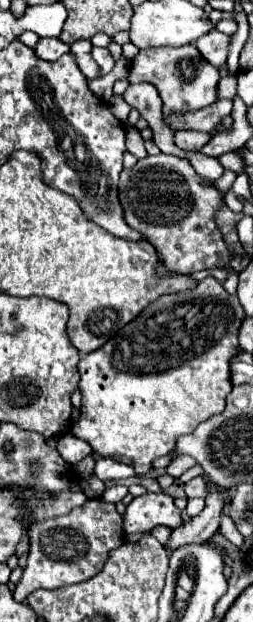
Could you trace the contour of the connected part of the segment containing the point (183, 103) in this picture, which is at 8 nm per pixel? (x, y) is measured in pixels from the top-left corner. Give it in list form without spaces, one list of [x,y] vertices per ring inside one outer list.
[[[183,45],[183,47],[149,47],[141,49],[135,59],[131,61],[131,73],[129,83],[153,83],[163,99],[163,115],[175,113],[175,111],[191,111],[211,105],[217,97],[217,81],[219,71],[217,67],[211,67],[195,45]]]

